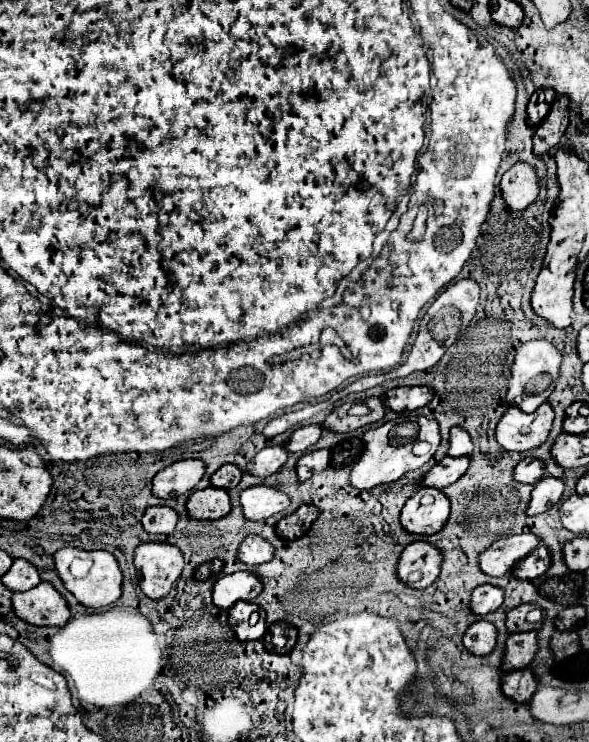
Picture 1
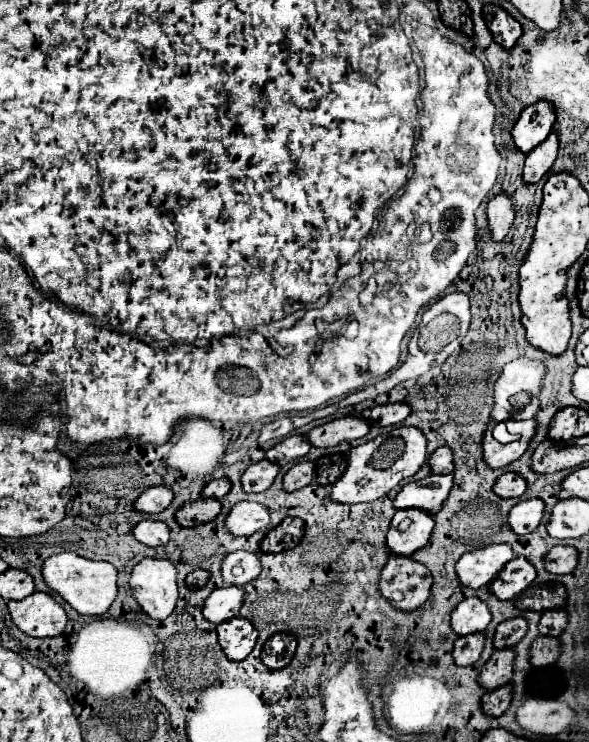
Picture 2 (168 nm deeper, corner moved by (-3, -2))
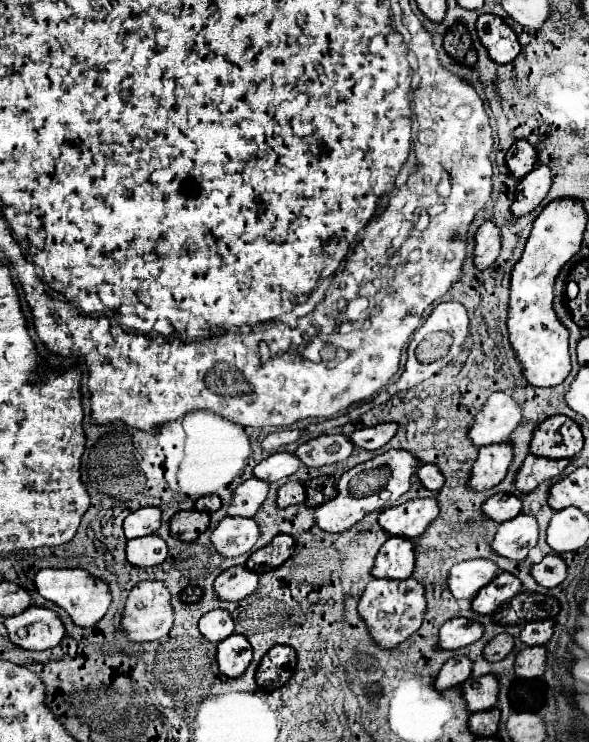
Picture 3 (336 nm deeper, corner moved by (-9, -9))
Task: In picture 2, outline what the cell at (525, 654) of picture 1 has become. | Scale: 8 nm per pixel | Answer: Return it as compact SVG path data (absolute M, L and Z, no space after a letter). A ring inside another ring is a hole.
M503 648L503 650L495 650L493 656L487 660L487 664L483 666L483 670L479 672L477 682L481 684L481 688L485 690L495 690L499 686L509 684L511 680L511 672L513 672L513 650Z

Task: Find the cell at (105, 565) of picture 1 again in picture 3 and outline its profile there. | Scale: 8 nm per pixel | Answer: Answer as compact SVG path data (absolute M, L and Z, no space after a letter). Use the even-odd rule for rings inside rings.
M41 569L35 575L35 587L41 597L63 607L71 615L73 623L81 627L93 627L107 613L113 601L109 585L99 577L93 577L85 569Z

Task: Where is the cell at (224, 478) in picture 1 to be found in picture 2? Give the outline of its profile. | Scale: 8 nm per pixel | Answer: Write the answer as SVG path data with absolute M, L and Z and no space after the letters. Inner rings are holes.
M217 478L205 484L205 488L201 490L201 498L221 498L229 492L231 482L227 478Z

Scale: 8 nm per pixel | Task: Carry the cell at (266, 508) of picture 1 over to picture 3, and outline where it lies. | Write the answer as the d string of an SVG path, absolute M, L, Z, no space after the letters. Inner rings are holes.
M225 517L211 533L215 549L223 557L235 557L247 553L259 539L261 531L255 519L249 517Z

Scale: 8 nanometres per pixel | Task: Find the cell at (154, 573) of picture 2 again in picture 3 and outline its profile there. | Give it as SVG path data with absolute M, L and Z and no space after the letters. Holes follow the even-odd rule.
M163 581L137 583L125 603L123 627L131 641L155 641L173 627L171 593Z

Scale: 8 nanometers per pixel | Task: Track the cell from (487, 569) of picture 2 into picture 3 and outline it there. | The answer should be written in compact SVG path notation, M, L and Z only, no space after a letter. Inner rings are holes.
M489 559L461 561L451 569L447 585L457 599L473 599L479 589L483 589L485 585L489 585L489 581L493 581L493 577L497 577L497 571L499 567Z

